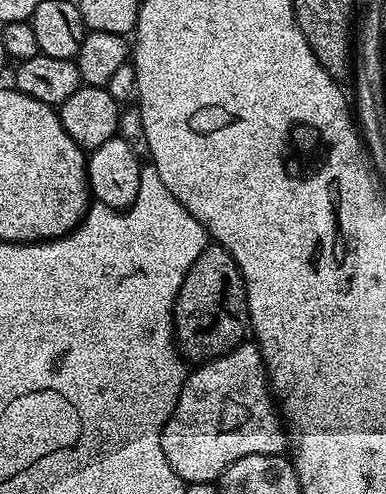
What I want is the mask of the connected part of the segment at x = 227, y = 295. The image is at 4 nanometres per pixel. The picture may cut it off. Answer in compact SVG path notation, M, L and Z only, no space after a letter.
M210 242L191 269L187 269L187 277L183 277L183 285L173 302L173 337L177 350L190 364L208 363L246 342L248 327L249 310L243 277L231 253Z

